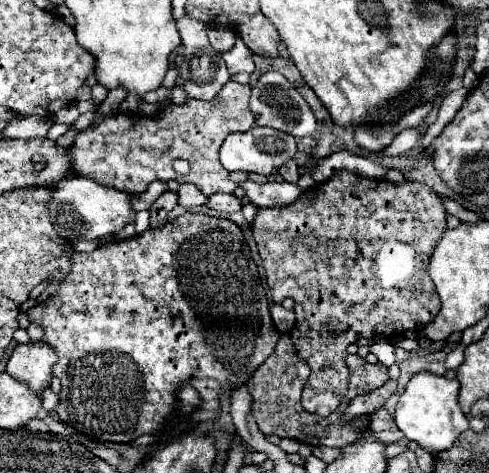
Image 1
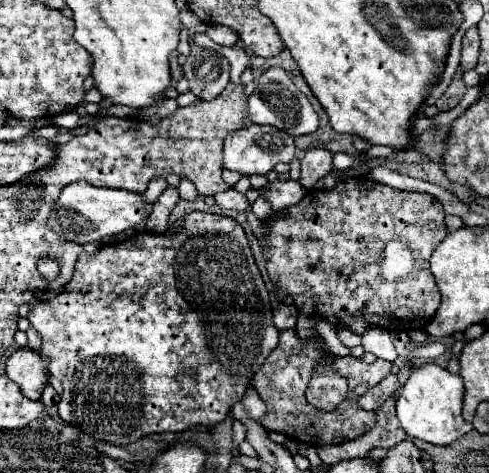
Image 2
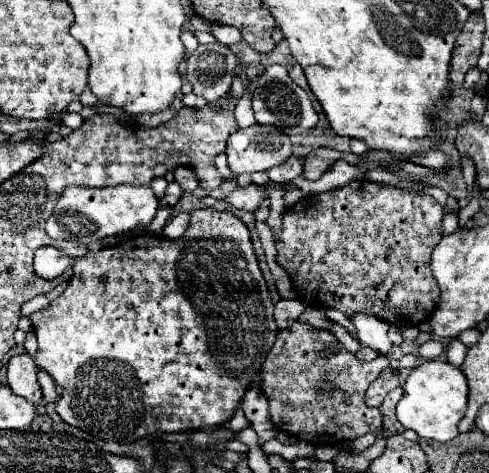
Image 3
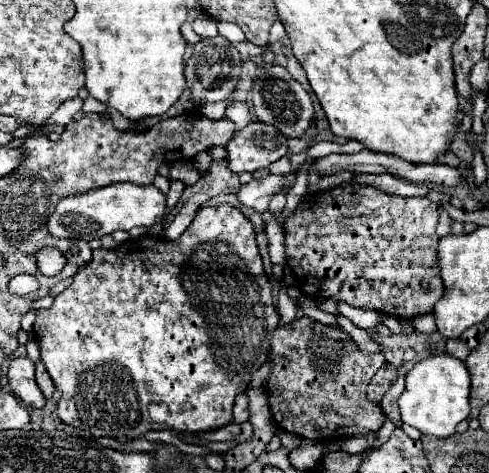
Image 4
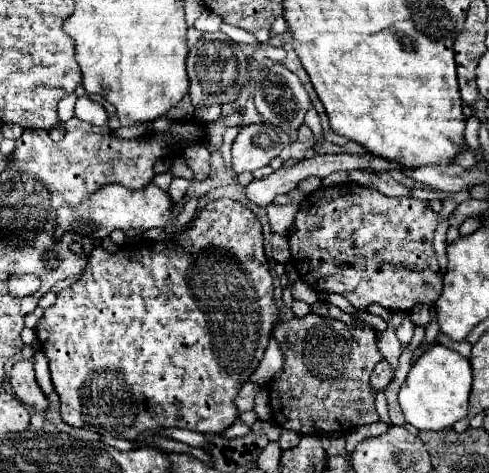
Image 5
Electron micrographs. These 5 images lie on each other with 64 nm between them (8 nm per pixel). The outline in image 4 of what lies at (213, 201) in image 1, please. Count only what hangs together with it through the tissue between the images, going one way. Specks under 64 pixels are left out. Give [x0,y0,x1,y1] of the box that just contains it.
[236,174,296,212]

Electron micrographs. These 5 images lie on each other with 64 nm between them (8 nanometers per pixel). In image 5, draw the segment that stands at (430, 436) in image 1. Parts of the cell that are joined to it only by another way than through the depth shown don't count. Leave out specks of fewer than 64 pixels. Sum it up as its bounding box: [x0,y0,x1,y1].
[398,346,472,430]

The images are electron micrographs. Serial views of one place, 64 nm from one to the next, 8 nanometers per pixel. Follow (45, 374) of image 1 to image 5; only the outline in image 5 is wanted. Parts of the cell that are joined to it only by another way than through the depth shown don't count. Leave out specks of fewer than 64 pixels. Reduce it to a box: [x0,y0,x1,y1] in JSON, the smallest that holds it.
[10,360,48,412]

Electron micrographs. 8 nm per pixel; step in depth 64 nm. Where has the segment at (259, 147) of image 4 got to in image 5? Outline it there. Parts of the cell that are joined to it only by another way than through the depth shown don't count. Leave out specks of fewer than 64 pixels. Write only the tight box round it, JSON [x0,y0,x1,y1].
[232,124,282,174]

